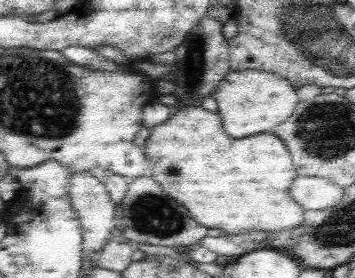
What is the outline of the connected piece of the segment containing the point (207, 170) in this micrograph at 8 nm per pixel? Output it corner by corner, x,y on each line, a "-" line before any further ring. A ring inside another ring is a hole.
187,106
165,122
153,127
144,145
149,176
173,200
182,204
201,226
219,229
224,234
245,234
255,231
293,230
303,222
303,208
291,200
289,184
297,176
291,154
274,133
259,133
243,140
231,140
221,126
221,116
202,106

